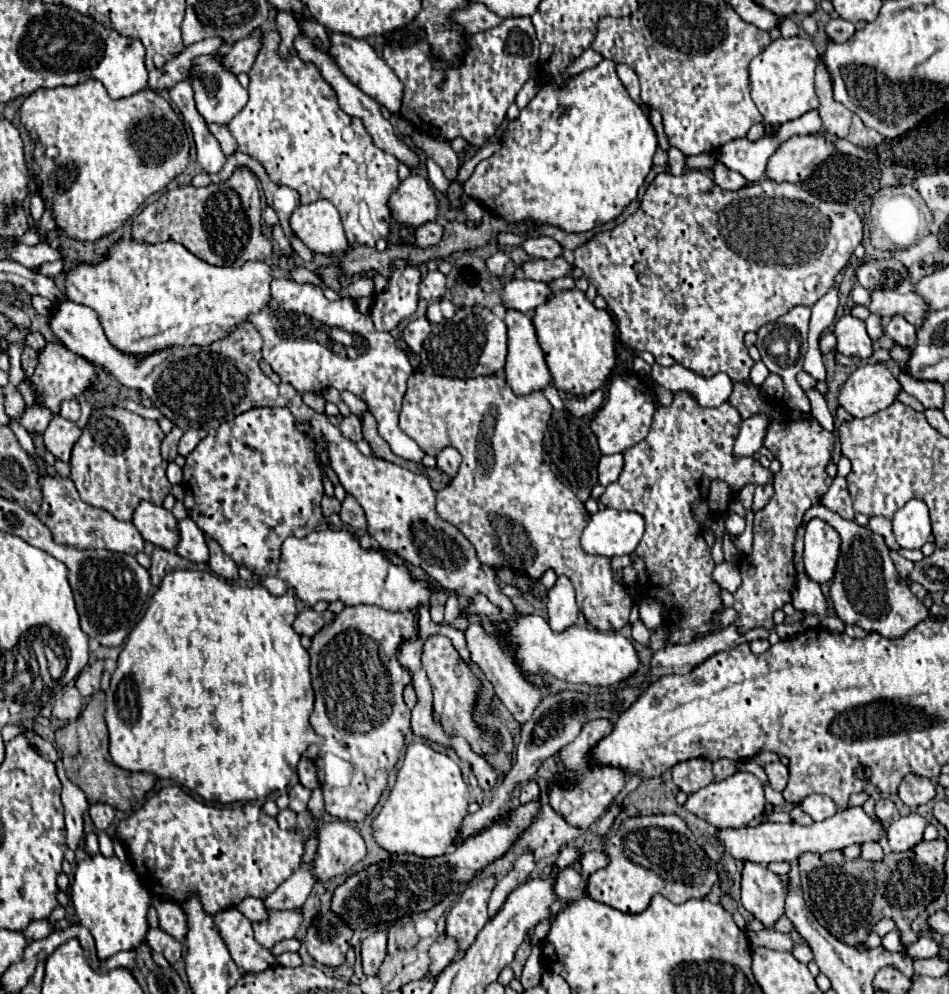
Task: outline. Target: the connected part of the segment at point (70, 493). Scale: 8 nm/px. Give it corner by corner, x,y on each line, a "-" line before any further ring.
59,474
41,476
41,510
37,518
51,530
51,536
57,544
61,546
71,546
71,548
105,548
111,552
123,552
135,556
137,552
143,552
143,538
137,532
137,528
131,522
117,520
113,514
105,512
103,508
93,508
91,504
83,502
79,498
79,492
73,484
71,478
63,478

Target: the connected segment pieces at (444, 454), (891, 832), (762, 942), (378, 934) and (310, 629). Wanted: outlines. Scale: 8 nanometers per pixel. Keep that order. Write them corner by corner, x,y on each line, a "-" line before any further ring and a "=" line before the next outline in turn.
443,448
437,454
437,468
441,468
449,478
457,474
459,464
461,464
461,454
455,448
=
917,814
895,818
887,828
887,840
891,850
907,852
909,848
915,848
923,840
925,826
927,826
927,820
=
777,930
749,932
747,938
749,938
753,948
757,948
757,946
765,946
765,948
771,948
771,950
791,950
793,948
789,934
783,934
783,932
777,932
=
379,928
371,936
367,936
361,946
361,960
365,974
375,976
385,956
387,956
387,928
=
305,608
303,612
299,612
293,628
297,634
301,636
309,636
313,638
315,634
319,634
327,624
331,624
335,618
335,614
331,610
325,612
315,612
313,608

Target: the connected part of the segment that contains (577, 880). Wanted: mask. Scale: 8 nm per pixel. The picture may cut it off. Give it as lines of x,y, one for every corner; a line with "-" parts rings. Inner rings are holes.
565,868
557,872
553,882
553,892
565,902
571,898
579,898
585,892
585,880
573,868

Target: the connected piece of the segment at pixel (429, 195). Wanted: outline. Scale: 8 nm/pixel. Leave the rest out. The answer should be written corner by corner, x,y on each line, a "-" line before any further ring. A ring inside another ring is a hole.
411,174
391,194
389,210
401,226
417,228
437,218
437,198
425,178

